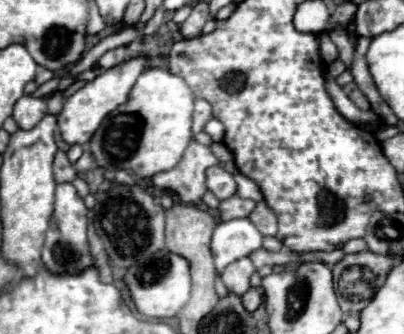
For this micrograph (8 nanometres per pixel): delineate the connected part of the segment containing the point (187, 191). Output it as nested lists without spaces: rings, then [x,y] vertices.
[[[192,140],[178,166],[168,172],[154,174],[152,184],[164,192],[180,196],[180,202],[192,202],[194,206],[198,206],[206,192],[204,172],[214,164],[218,164],[218,160],[212,150]]]

